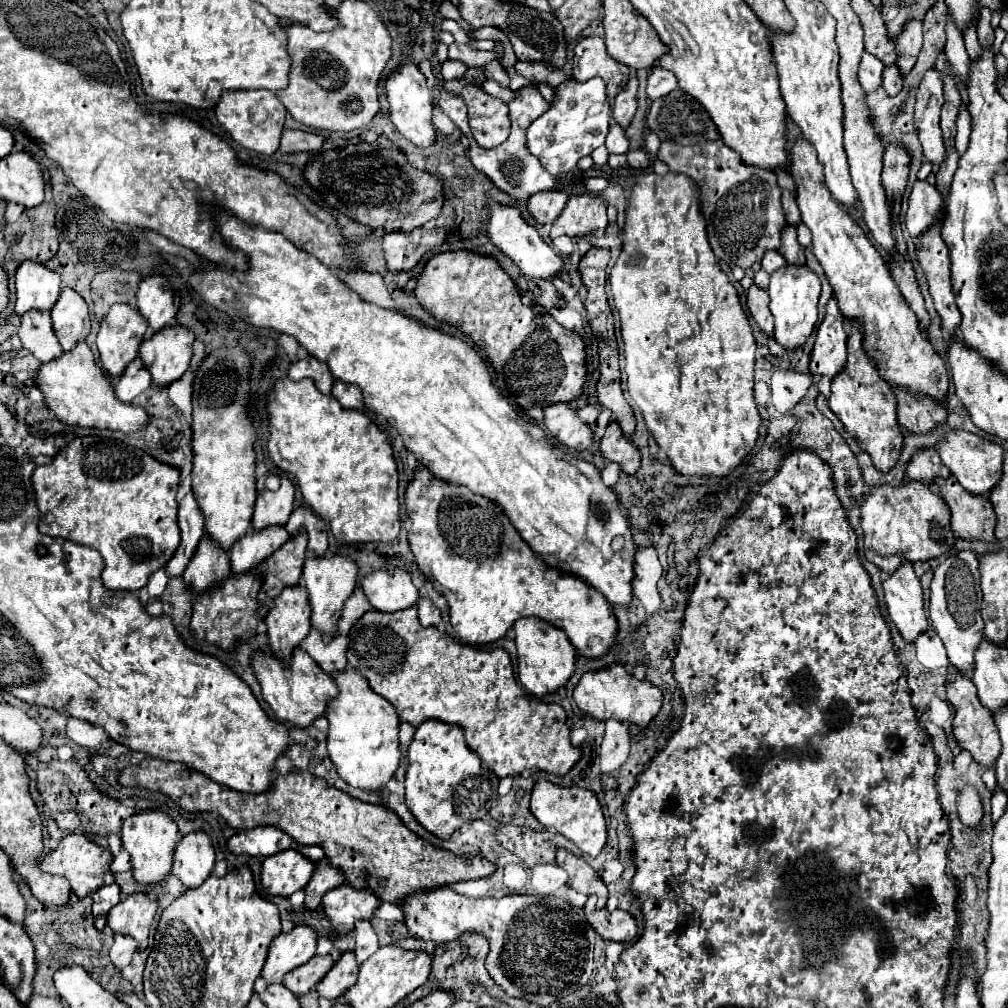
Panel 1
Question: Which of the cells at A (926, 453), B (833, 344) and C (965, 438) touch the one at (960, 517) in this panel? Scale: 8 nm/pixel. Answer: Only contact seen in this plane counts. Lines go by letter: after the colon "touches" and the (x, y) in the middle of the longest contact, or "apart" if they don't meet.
A: touches (940, 477)
B: apart
C: touches (964, 488)

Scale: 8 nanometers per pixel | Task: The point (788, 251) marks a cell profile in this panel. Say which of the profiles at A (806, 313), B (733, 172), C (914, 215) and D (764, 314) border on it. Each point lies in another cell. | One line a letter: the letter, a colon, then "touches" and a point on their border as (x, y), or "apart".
A: touches (796, 264)
B: touches (780, 235)
C: apart
D: apart

